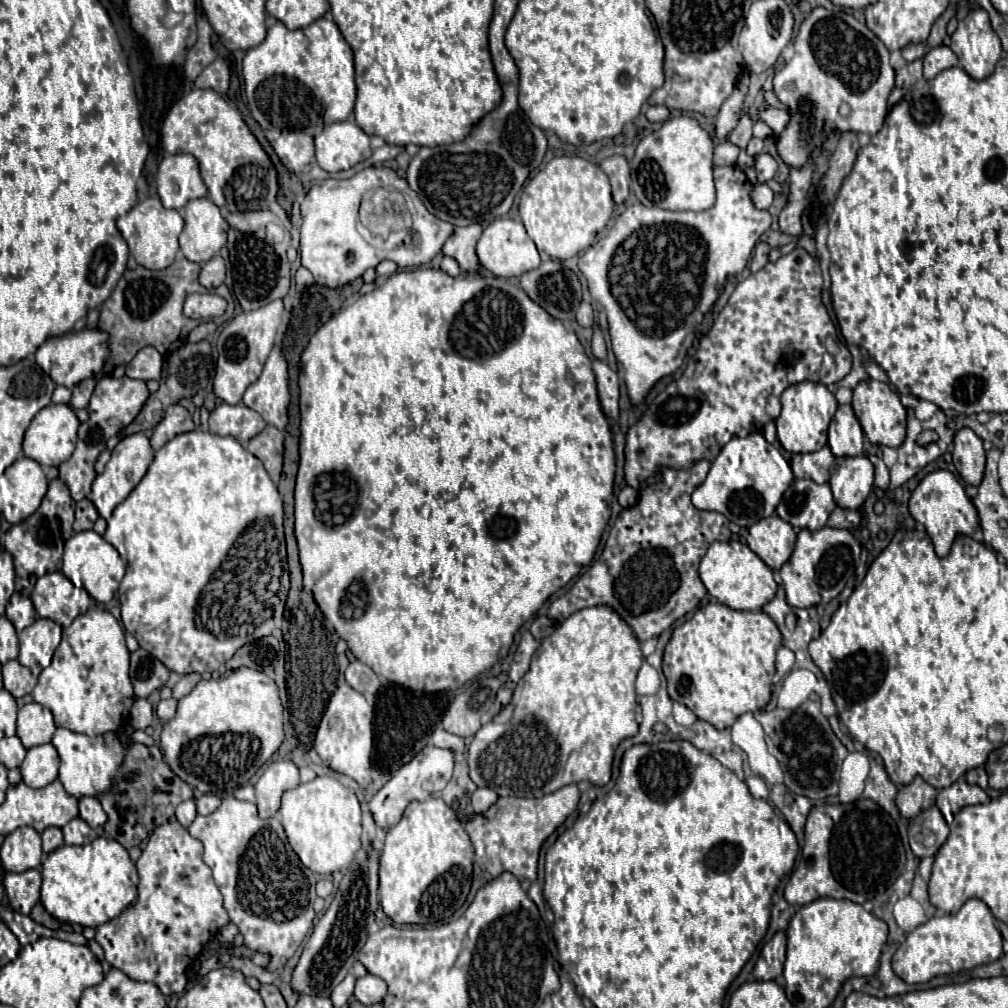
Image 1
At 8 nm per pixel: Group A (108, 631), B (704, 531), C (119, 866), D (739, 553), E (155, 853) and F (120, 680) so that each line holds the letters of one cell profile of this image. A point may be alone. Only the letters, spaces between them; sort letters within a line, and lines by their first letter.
A F
B
C
D
E

